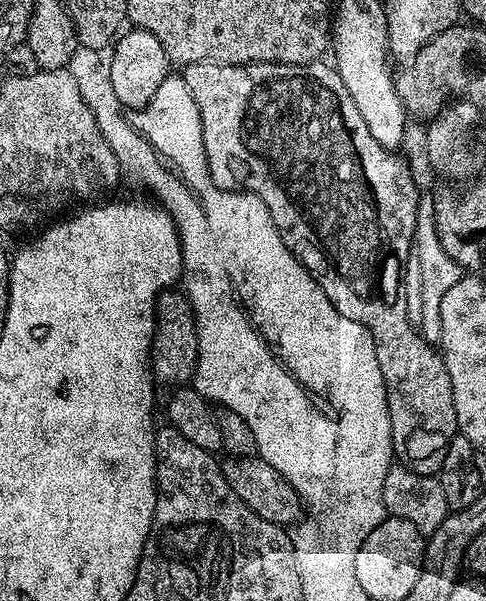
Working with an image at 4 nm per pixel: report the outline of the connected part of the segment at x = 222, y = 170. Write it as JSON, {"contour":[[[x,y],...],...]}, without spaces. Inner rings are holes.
{"contour":[[[324,61],[308,62],[306,66],[284,66],[274,62],[248,62],[245,66],[223,66],[219,62],[196,62],[184,67],[183,77],[195,104],[199,108],[199,120],[203,124],[203,148],[205,159],[209,165],[211,180],[221,190],[244,190],[263,200],[267,204],[267,212],[271,212],[271,220],[275,220],[275,228],[279,236],[283,236],[283,244],[301,261],[314,280],[327,292],[327,300],[335,304],[335,308],[347,320],[355,320],[367,328],[373,337],[375,352],[379,360],[379,372],[383,372],[383,384],[387,388],[387,408],[391,416],[391,436],[396,461],[420,474],[436,475],[443,464],[445,449],[454,434],[458,433],[455,404],[451,392],[451,376],[447,376],[445,360],[432,345],[429,345],[414,319],[409,317],[409,300],[403,293],[405,265],[409,263],[411,251],[414,249],[413,233],[416,231],[416,212],[419,195],[418,179],[413,178],[409,163],[400,153],[383,147],[375,136],[367,129],[367,120],[359,116],[359,108],[355,108],[355,100],[351,100],[351,92],[343,88],[343,80],[337,75],[332,65],[324,66]],[[265,122],[265,135],[261,138],[260,126]]]}

